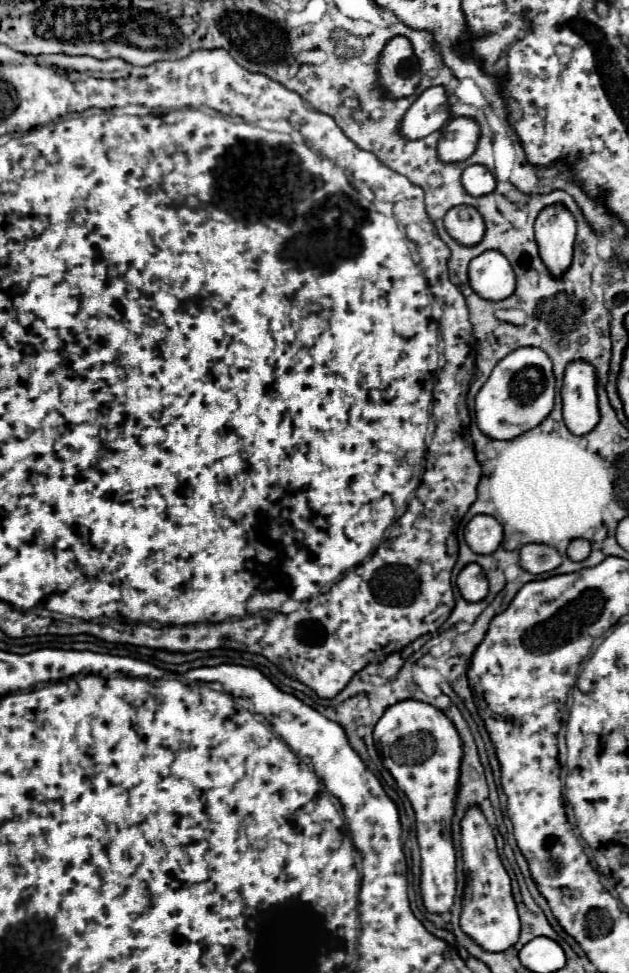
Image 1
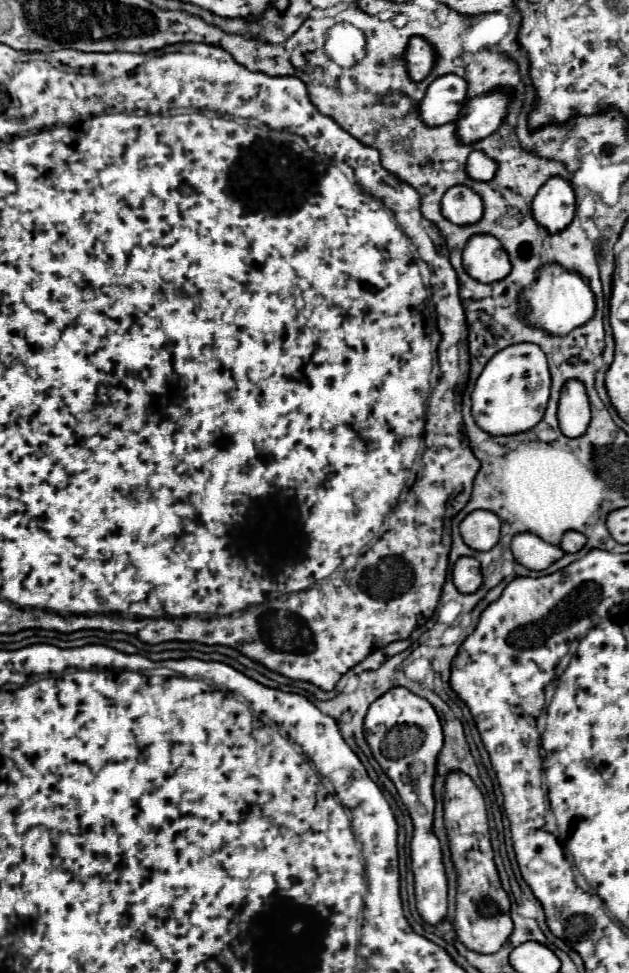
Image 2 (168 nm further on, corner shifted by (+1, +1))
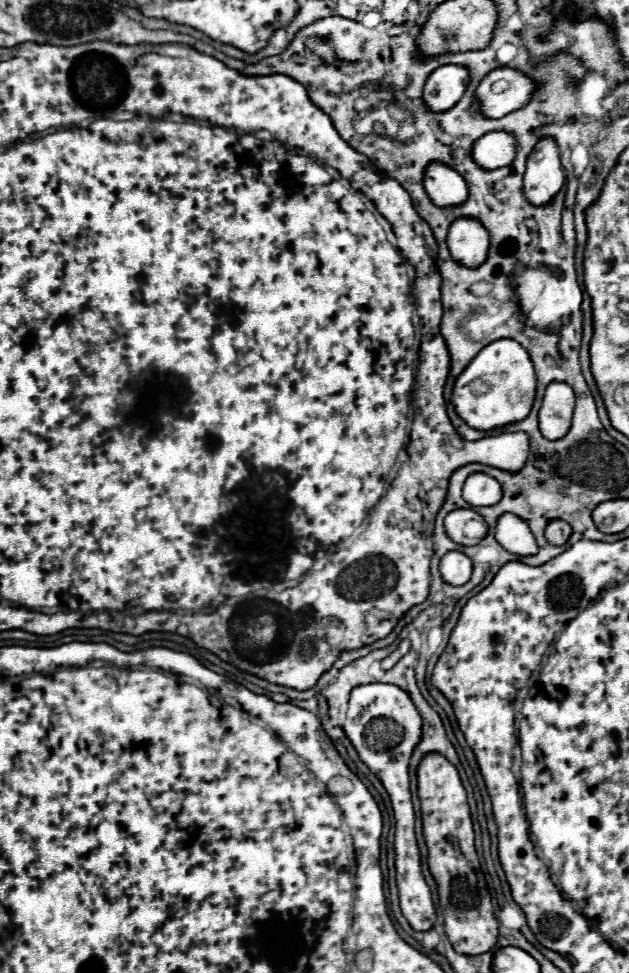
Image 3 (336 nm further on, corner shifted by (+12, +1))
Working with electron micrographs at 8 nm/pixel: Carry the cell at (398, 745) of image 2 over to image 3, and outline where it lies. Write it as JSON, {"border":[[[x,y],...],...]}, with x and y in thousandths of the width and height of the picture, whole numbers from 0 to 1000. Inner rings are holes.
{"border":[[[574,703],[558,709],[552,738],[545,744],[552,758],[568,771],[574,783],[609,804],[628,837],[628,892],[638,937],[657,956],[676,958],[692,950],[692,931],[685,915],[669,898],[669,882],[660,863],[660,835],[650,814],[650,779],[669,758],[669,736],[653,717],[628,703]]]}

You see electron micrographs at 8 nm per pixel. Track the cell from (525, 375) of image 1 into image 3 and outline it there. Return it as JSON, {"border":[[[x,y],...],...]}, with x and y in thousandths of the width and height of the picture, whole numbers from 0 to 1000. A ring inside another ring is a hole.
{"border":[[[797,347],[774,354],[749,374],[733,382],[720,397],[717,415],[723,423],[755,442],[784,442],[812,434],[831,432],[851,409],[851,380],[841,362],[812,347]]]}

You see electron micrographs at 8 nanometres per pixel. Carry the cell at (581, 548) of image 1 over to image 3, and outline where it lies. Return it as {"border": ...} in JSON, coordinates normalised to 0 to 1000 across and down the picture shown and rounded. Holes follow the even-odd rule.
{"border":[[[876,534],[866,543],[866,553],[882,559],[882,561],[895,561],[908,551],[908,541],[898,534]]]}

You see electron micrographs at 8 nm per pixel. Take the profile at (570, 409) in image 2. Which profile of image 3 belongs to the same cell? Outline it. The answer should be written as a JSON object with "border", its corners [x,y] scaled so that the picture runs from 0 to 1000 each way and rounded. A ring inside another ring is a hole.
{"border":[[[876,393],[857,421],[857,442],[870,452],[895,450],[908,440],[914,421],[911,399],[898,393]]]}

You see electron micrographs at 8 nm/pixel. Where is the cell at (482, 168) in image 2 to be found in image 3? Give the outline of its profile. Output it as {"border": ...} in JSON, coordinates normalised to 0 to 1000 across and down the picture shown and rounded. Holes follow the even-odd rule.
{"border":[[[800,134],[768,138],[752,150],[752,162],[771,175],[809,171],[819,158],[822,158],[822,144]]]}

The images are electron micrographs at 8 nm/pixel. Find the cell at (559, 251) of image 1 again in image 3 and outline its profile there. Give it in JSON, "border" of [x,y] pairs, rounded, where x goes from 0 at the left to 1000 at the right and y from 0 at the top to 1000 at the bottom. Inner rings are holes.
{"border":[[[860,142],[838,162],[838,175],[831,183],[835,201],[844,210],[870,210],[895,191],[898,179],[889,164],[889,150],[882,142]]]}

